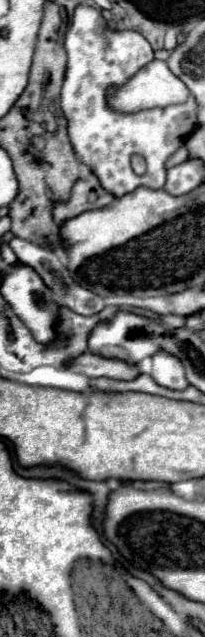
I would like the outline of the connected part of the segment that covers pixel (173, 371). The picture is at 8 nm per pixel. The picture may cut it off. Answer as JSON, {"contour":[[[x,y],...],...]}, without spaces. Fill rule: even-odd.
{"contour":[[[159,350],[157,354],[153,354],[151,376],[159,386],[165,386],[171,390],[183,390],[189,386],[183,364],[179,362],[179,358],[175,358],[173,354],[167,354],[165,350]]]}

